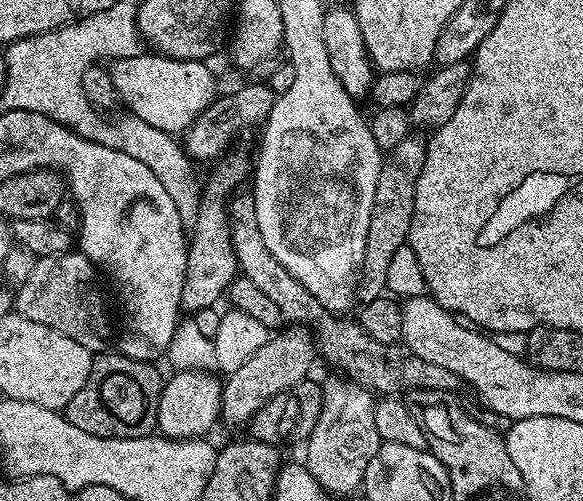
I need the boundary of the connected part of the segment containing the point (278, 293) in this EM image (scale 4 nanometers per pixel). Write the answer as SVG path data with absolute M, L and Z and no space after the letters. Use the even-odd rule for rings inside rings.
M237 192L232 195L228 203L229 208L229 235L233 245L234 256L237 258L238 271L251 284L255 284L279 308L282 319L286 323L296 324L301 328L311 328L315 335L316 345L319 347L320 357L326 358L333 366L338 366L340 373L349 381L362 386L377 396L404 396L410 390L447 390L456 391L459 380L445 368L439 368L437 364L427 364L427 360L419 360L406 350L404 345L379 344L371 340L362 332L356 321L341 323L342 319L337 316L326 316L325 307L319 304L275 256L263 244L263 232L259 232L259 219L255 217L255 200L252 193ZM321 317L325 318L321 322Z

